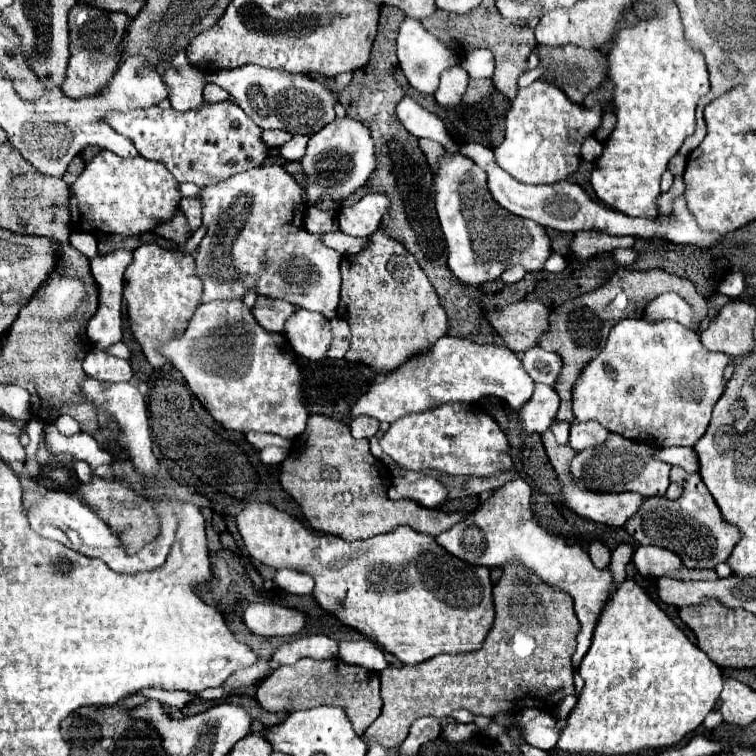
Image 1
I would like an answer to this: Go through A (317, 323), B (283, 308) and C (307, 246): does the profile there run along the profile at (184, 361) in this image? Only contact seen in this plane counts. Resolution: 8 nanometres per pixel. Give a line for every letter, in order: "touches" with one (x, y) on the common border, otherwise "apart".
A: touches (291, 346)
B: touches (263, 327)
C: touches (221, 298)

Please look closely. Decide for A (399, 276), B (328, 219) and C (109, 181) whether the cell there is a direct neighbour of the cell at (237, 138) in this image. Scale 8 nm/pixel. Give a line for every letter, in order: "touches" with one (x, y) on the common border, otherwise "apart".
A: apart
B: apart
C: touches (162, 163)

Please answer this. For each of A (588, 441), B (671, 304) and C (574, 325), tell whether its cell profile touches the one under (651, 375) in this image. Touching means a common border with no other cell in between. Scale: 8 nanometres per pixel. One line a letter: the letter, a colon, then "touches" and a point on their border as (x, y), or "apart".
A: touches (597, 422)
B: touches (671, 320)
C: touches (591, 359)

